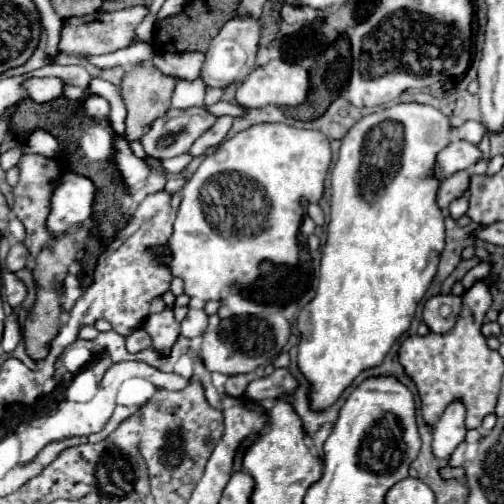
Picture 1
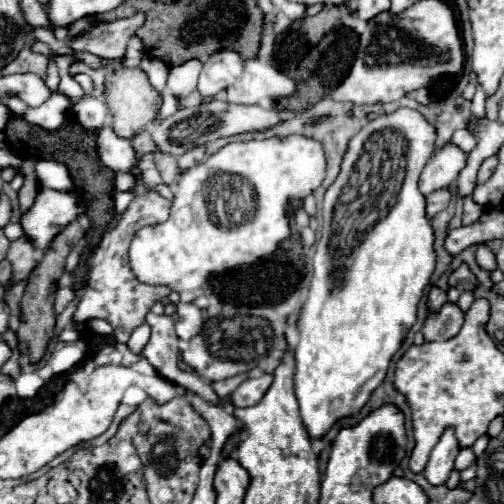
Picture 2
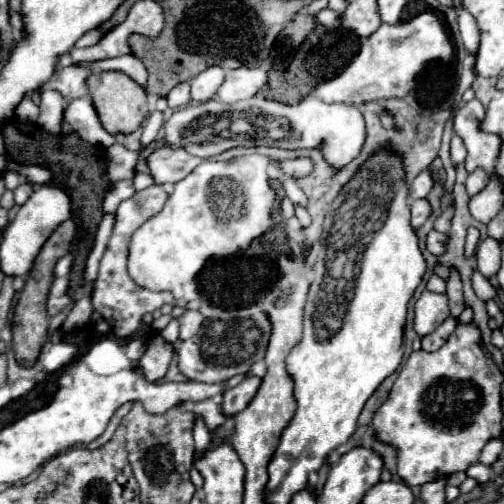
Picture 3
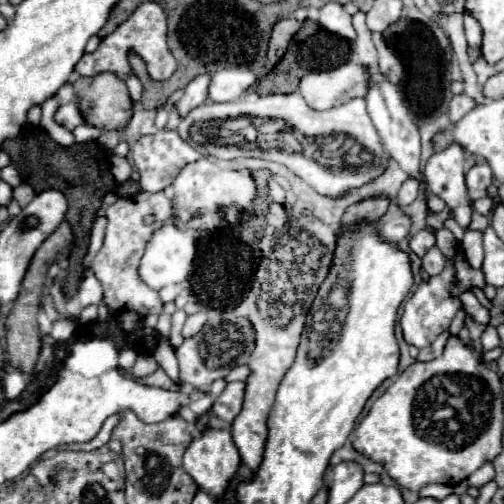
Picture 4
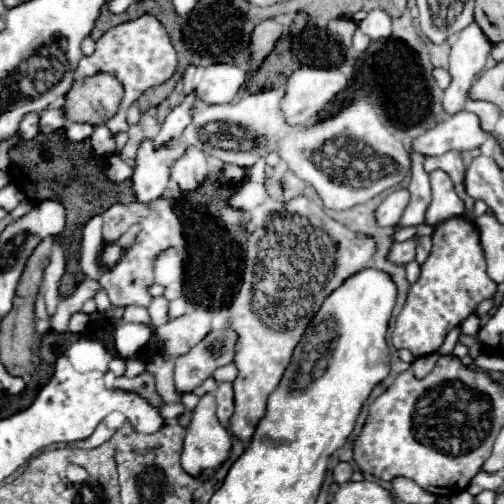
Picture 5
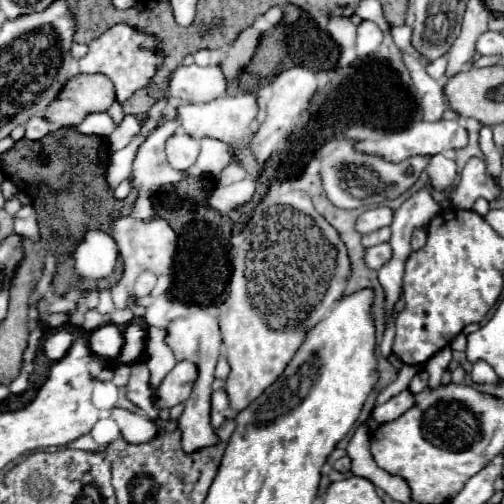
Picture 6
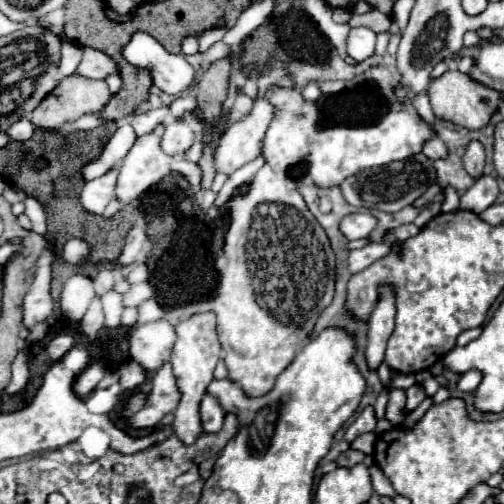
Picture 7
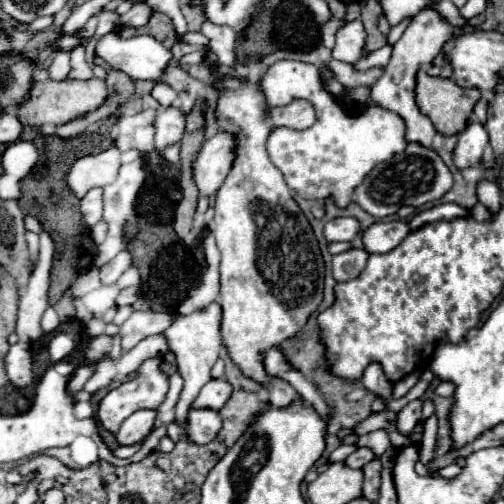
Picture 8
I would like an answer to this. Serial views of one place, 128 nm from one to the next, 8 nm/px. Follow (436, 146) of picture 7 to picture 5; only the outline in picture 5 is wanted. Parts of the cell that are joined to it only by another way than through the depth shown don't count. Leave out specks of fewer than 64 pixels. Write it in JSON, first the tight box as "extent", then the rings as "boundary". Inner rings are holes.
{"extent":[426,170,464,226],"boundary":[[[434,170],[430,174],[430,184],[432,184],[432,202],[426,212],[428,224],[436,226],[436,224],[442,224],[444,220],[450,220],[452,216],[460,216],[464,212],[464,204],[456,196],[454,184],[446,172]]]}

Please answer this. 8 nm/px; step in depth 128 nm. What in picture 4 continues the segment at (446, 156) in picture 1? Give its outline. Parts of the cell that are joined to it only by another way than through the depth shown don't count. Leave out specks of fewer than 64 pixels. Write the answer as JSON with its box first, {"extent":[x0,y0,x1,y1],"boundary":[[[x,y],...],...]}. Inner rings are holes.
{"extent":[396,178,418,208],"boundary":[[[410,178],[410,180],[406,180],[406,182],[402,184],[396,202],[404,208],[404,206],[412,204],[416,198],[418,198],[418,180],[416,180],[416,178]]]}

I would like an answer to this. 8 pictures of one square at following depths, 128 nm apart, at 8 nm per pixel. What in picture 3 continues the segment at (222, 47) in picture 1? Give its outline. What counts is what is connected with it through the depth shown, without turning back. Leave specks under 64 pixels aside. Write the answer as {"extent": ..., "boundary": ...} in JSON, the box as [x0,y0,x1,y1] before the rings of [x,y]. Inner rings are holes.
{"extent":[190,66,226,102],"boundary":[[[220,66],[206,68],[198,76],[194,76],[192,84],[190,84],[192,86],[192,100],[194,102],[206,102],[206,100],[214,98],[220,84],[224,82],[224,76],[226,76],[226,70]]]}

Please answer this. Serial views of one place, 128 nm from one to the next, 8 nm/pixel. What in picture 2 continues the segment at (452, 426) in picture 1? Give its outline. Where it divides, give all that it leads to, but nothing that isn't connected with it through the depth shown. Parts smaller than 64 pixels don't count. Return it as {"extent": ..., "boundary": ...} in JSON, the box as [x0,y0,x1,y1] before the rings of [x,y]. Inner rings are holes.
{"extent":[424,428,458,484],"boundary":[[[446,428],[440,436],[438,444],[432,448],[428,464],[424,468],[424,476],[430,484],[442,484],[448,480],[450,470],[454,468],[454,460],[458,456],[458,444],[452,428]]]}

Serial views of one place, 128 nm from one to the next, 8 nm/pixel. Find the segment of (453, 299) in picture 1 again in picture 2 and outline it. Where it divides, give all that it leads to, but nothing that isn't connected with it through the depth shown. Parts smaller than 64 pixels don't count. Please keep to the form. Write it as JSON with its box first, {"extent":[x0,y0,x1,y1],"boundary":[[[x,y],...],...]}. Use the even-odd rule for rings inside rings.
{"extent":[424,302,464,342],"boundary":[[[446,302],[440,310],[432,312],[426,322],[424,322],[424,340],[426,342],[432,342],[432,340],[448,340],[452,336],[456,336],[462,328],[462,322],[464,322],[464,312],[452,304],[452,302]]]}

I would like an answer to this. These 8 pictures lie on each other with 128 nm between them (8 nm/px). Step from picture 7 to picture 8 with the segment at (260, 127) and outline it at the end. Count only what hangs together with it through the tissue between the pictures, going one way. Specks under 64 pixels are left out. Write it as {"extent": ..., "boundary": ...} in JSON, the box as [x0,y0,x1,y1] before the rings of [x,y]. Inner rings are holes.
{"extent":[194,132,236,196],"boundary":[[[218,132],[202,144],[194,162],[194,180],[202,196],[214,194],[224,184],[232,160],[236,160],[236,136],[232,132]]]}

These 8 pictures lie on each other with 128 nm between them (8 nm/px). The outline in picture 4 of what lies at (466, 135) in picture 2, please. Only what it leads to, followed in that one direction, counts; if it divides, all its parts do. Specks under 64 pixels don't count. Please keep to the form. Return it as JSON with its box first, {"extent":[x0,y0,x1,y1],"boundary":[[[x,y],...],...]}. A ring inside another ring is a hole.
{"extent":[426,144,472,230],"boundary":[[[450,144],[444,152],[436,152],[428,164],[426,164],[426,182],[430,188],[430,194],[440,196],[446,206],[450,210],[454,210],[454,220],[466,230],[470,224],[470,216],[472,216],[472,206],[466,194],[466,186],[464,186],[464,150],[460,148],[460,144]]]}

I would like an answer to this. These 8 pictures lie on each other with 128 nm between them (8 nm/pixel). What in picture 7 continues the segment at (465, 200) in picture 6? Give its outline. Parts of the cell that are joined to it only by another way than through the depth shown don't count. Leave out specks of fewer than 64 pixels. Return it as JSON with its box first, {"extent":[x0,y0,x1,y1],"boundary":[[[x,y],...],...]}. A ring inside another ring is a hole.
{"extent":[464,142,484,180],"boundary":[[[470,142],[464,154],[464,168],[466,172],[478,180],[484,174],[484,148],[480,142]]]}

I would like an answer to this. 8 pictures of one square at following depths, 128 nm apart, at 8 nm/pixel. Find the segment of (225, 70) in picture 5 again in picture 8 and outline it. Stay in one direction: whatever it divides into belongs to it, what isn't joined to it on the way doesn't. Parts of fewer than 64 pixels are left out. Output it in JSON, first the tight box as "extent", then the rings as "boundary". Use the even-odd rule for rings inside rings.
{"extent":[96,32,174,82],"boundary":[[[108,32],[98,40],[96,54],[112,68],[126,72],[132,80],[150,82],[160,82],[174,58],[172,52],[154,36],[132,36],[124,40],[114,32]]]}

